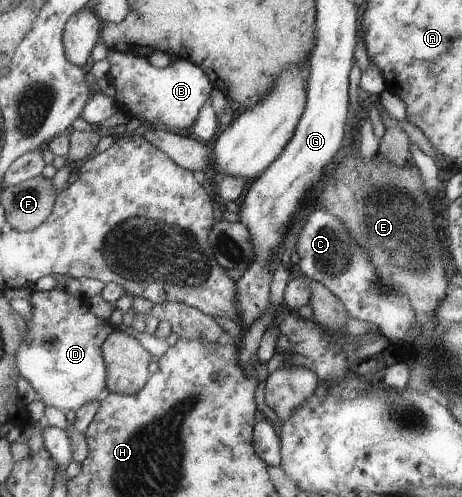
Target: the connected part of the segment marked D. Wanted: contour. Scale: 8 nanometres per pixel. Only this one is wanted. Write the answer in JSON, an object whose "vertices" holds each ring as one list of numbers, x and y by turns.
{"vertices":[[60,277,58,284,49,291,33,289,29,296,31,317,17,363,21,376,32,384,45,406,75,411,106,394,108,370,101,350,114,328,106,320,94,316,90,302,67,292,65,283,66,279]]}

